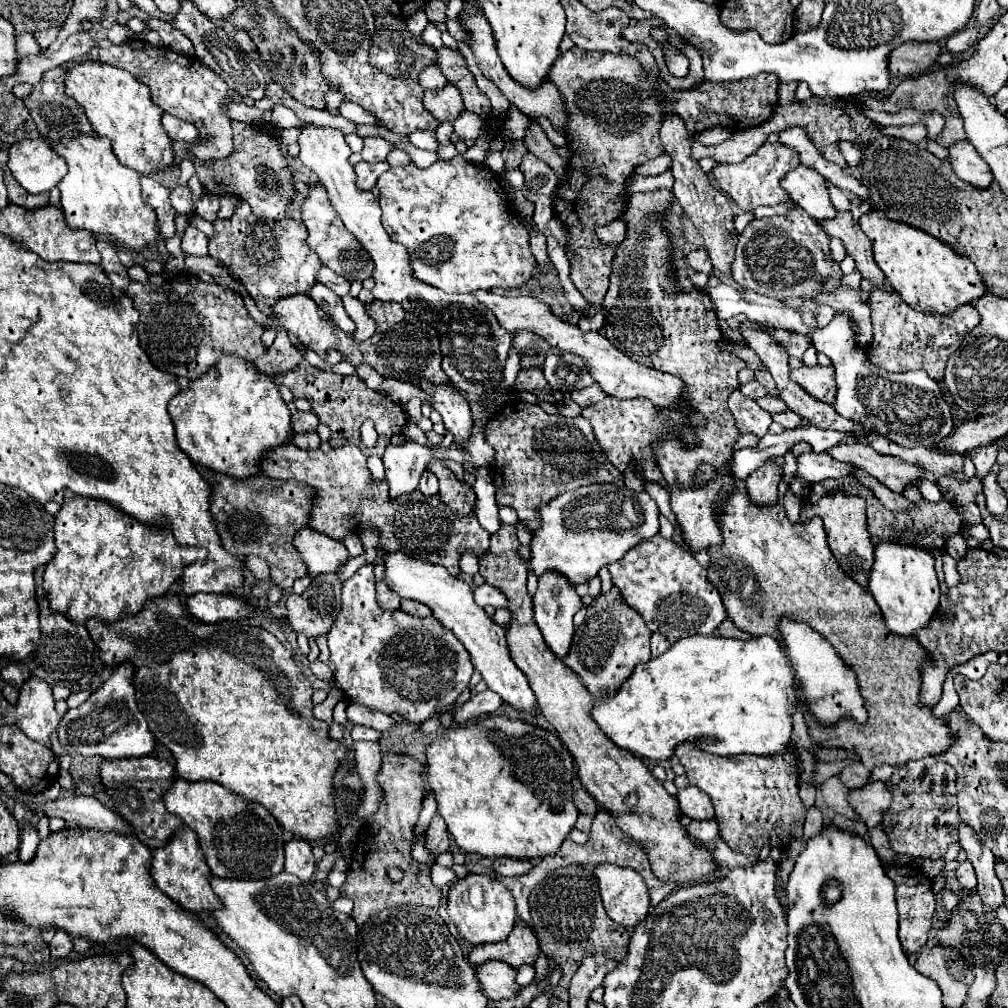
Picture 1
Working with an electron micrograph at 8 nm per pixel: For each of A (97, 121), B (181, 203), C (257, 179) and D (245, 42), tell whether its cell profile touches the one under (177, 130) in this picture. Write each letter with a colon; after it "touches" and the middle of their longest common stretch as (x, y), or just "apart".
A: touches (164, 128)
B: apart
C: touches (182, 141)
D: apart

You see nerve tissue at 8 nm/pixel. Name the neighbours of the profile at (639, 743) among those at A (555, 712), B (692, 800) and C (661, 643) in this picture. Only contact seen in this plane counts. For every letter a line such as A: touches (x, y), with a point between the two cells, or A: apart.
A: touches (609, 737)
B: apart
C: touches (662, 653)

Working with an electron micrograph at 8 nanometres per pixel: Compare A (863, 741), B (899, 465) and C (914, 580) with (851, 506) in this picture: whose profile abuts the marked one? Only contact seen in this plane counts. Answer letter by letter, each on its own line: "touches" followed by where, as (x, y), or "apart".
A: touches (831, 553)
B: apart
C: touches (870, 566)

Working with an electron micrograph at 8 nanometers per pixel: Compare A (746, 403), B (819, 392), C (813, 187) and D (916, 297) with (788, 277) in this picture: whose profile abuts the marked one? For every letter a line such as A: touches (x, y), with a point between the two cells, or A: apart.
A: apart
B: apart
C: touches (807, 213)
D: apart

